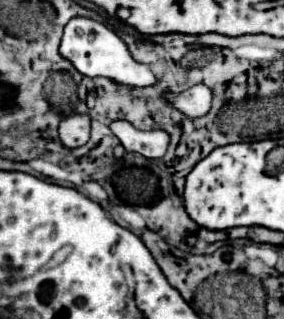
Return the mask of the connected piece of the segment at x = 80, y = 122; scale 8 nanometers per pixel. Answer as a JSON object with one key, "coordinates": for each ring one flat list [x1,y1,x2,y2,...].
{"coordinates":[[71,114,59,124,59,138,67,148,85,146,89,142,89,116]]}

